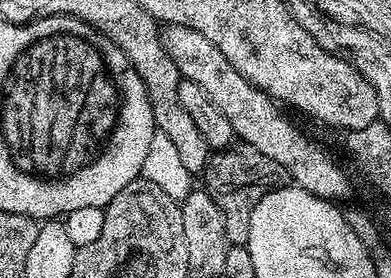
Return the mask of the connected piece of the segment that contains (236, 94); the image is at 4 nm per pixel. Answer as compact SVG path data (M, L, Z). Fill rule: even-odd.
M172 23L162 28L161 34L165 53L173 57L173 65L177 65L180 76L201 85L201 89L205 89L213 103L227 116L235 135L284 167L294 186L332 201L340 201L350 193L351 183L347 180L346 173L327 155L326 149L318 147L305 132L298 131L279 112L281 107L276 100L263 90L258 90L241 73L237 73L237 69L229 65L229 57L225 57L225 53L221 53L221 49L217 49L209 37L201 37L197 29Z

